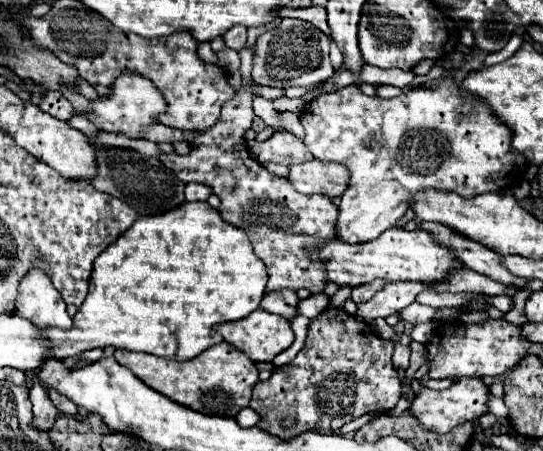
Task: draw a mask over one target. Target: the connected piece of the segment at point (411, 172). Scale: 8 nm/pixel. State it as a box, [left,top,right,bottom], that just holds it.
[302,79,526,243]

